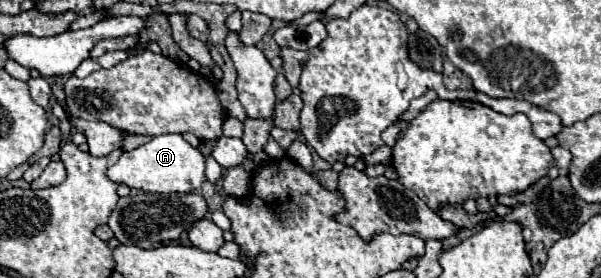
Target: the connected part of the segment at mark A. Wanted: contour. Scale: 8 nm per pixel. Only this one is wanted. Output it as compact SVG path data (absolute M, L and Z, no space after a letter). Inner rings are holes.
M180 134L154 136L148 144L142 144L130 152L122 152L118 162L108 168L106 176L112 182L158 194L172 194L172 192L186 194L198 190L206 182L204 156L200 154L198 148L192 148Z

